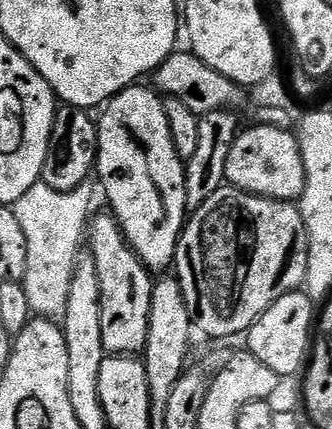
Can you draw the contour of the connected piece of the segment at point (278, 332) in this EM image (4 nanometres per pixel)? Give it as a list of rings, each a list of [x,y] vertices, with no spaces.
[[[297,291],[282,295],[253,325],[246,334],[247,352],[252,353],[270,371],[277,373],[282,379],[292,377],[303,370],[310,361],[310,350],[314,345],[314,302],[307,292]]]

